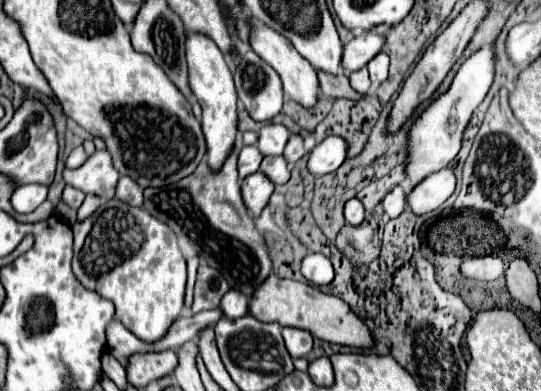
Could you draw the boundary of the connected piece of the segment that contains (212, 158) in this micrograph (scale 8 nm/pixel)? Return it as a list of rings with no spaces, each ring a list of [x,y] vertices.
[[[195,33],[187,37],[187,63],[189,63],[189,85],[193,89],[193,95],[203,107],[203,135],[207,141],[207,163],[211,171],[219,171],[227,159],[227,155],[233,151],[237,141],[237,93],[233,85],[233,77],[229,71],[229,65],[225,63],[223,53],[217,49],[217,45],[207,39],[201,33]]]

